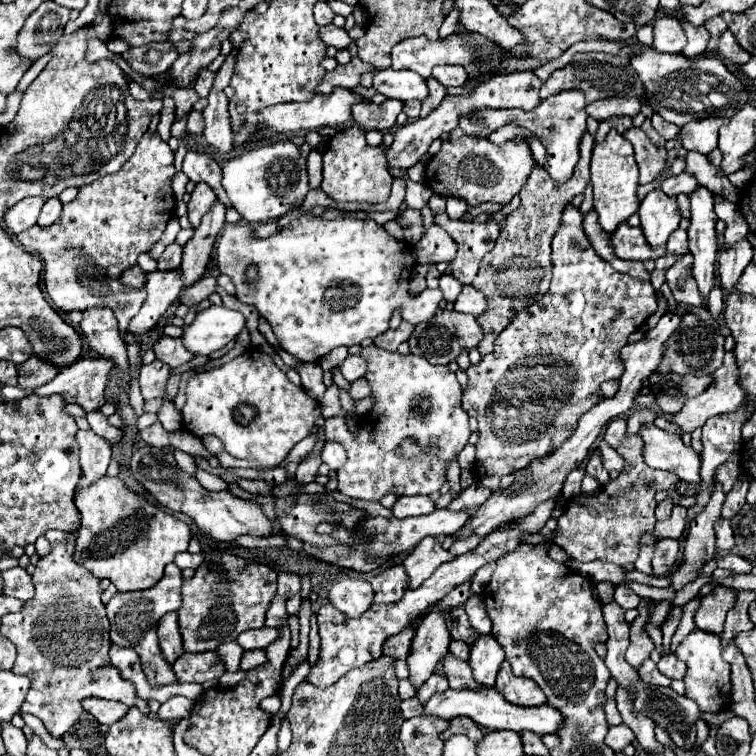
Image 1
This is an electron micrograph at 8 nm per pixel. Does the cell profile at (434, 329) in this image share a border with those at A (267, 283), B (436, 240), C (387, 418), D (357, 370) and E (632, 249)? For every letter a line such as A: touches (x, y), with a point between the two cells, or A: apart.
A: touches (429, 320)
B: apart
C: touches (428, 360)
D: apart
E: apart

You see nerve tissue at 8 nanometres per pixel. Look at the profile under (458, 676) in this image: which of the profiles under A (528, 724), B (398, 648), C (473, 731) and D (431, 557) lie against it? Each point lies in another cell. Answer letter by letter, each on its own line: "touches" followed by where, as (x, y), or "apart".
A: touches (466, 688)
B: apart
C: apart
D: apart

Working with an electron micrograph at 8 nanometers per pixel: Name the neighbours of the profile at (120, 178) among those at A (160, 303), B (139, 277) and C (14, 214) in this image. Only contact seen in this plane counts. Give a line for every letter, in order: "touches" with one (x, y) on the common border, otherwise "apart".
A: touches (138, 310)
B: touches (126, 286)
C: touches (25, 229)

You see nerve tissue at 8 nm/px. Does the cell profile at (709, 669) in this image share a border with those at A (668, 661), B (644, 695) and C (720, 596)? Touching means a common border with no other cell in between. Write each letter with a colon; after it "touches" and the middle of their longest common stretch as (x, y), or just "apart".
A: touches (684, 663)
B: touches (694, 701)
C: touches (708, 632)

